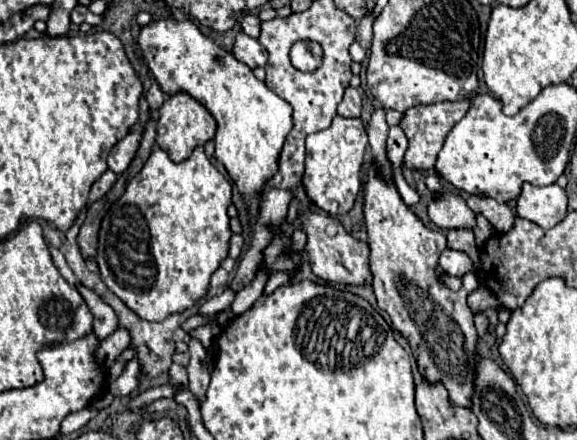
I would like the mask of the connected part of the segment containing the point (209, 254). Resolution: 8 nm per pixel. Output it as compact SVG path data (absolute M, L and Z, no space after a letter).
M154 146L144 168L128 182L124 194L102 218L96 262L106 286L144 320L158 322L170 314L192 308L202 296L206 296L212 272L228 256L232 232L226 210L232 204L230 198L230 182L210 164L202 146L180 164L172 162L164 150Z

